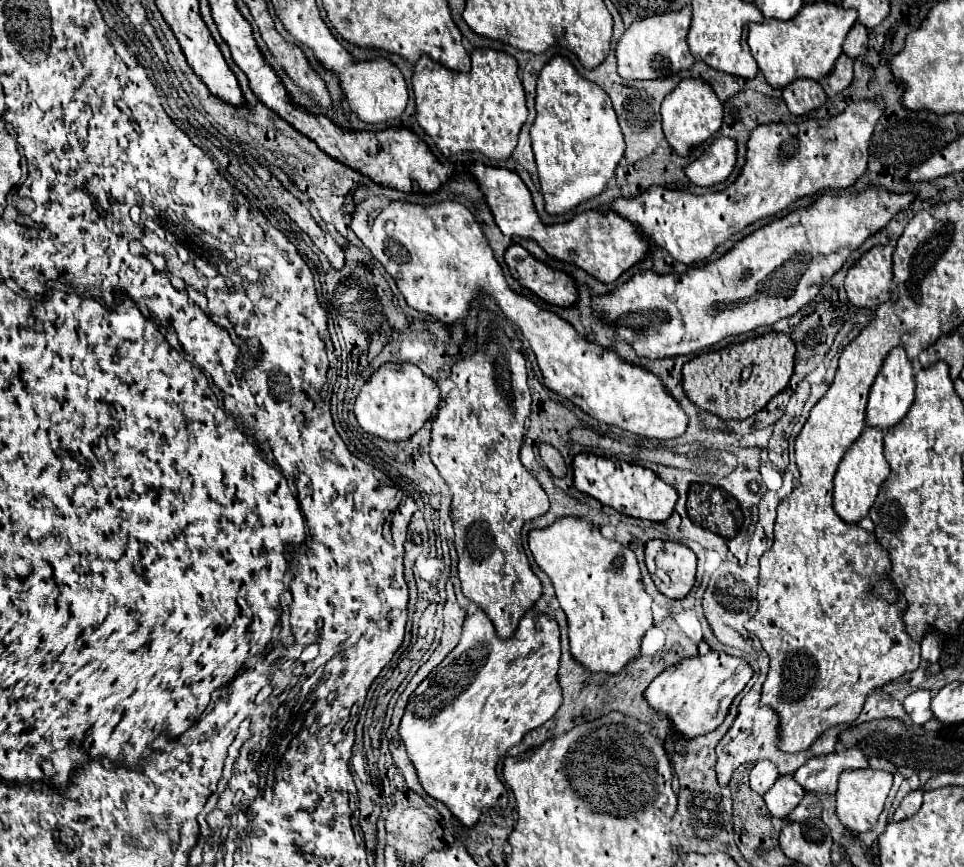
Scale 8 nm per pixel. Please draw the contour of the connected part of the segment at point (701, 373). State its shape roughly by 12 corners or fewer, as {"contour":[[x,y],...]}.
{"contour":[[770,331],[684,365],[686,395],[746,419],[784,391],[790,335]]}

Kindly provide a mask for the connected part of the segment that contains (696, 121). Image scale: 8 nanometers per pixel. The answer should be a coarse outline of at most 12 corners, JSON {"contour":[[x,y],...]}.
{"contour":[[702,79],[662,103],[666,141],[682,157],[718,133],[722,103]]}

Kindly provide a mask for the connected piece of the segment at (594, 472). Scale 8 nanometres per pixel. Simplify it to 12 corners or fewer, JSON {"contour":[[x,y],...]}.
{"contour":[[574,457],[574,485],[602,505],[666,521],[678,491],[616,457]]}

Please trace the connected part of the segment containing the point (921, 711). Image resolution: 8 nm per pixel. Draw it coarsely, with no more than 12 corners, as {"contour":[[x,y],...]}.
{"contour":[[930,691],[904,699],[904,709],[916,725],[932,719]]}

